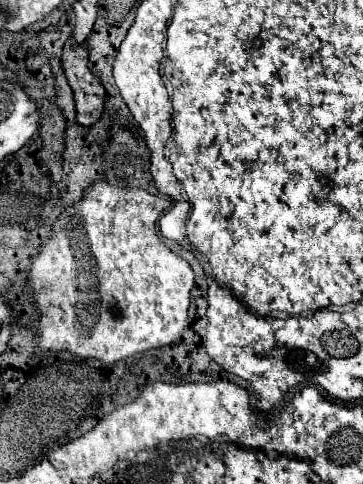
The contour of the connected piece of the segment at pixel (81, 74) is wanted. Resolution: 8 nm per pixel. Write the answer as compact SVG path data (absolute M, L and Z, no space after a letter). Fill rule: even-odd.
M73 37L63 47L63 69L71 89L75 89L77 123L93 125L99 121L105 103L105 89L99 79L89 71L89 47L77 45Z

